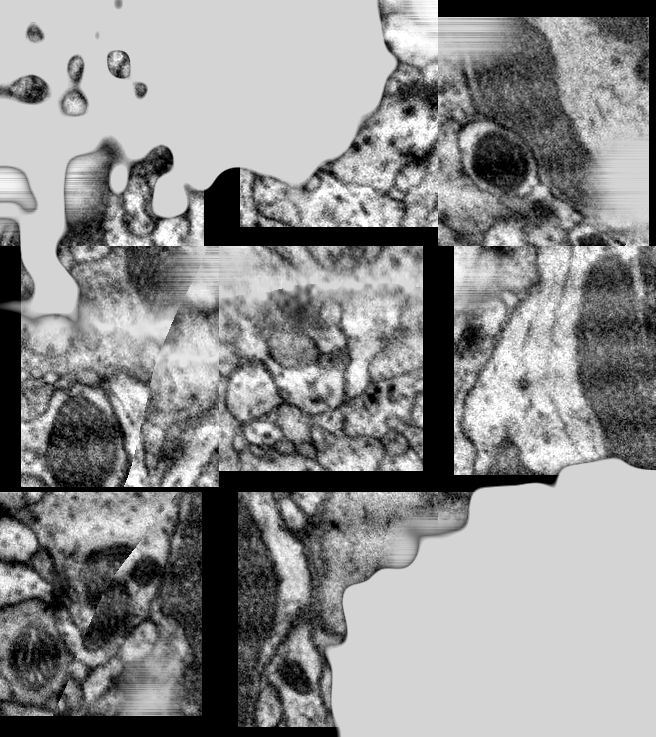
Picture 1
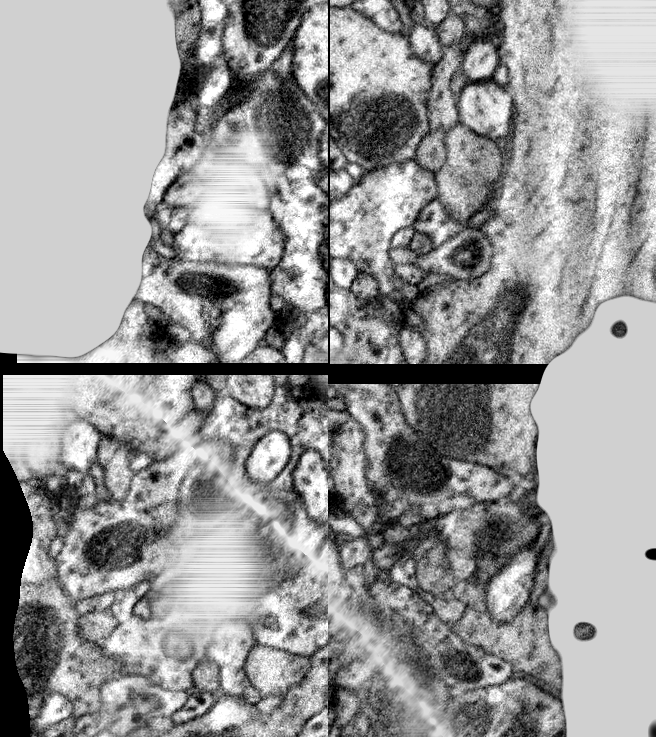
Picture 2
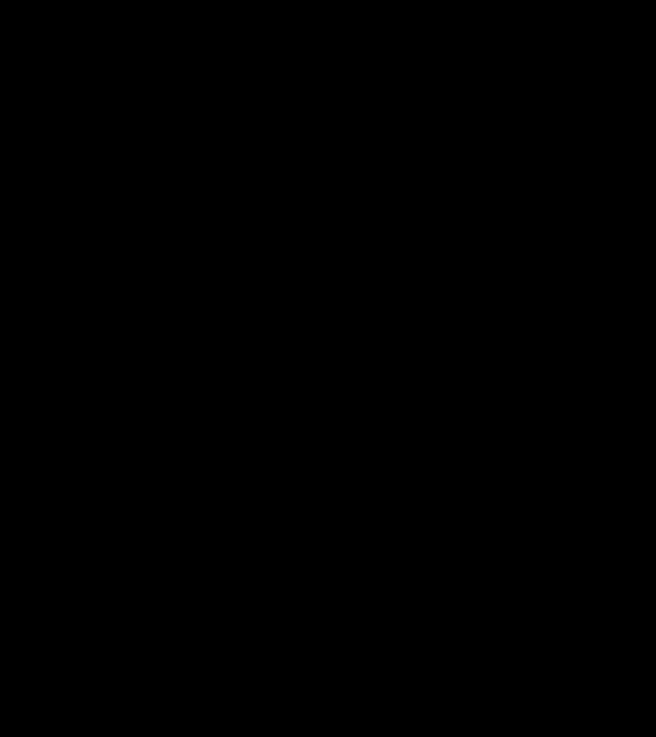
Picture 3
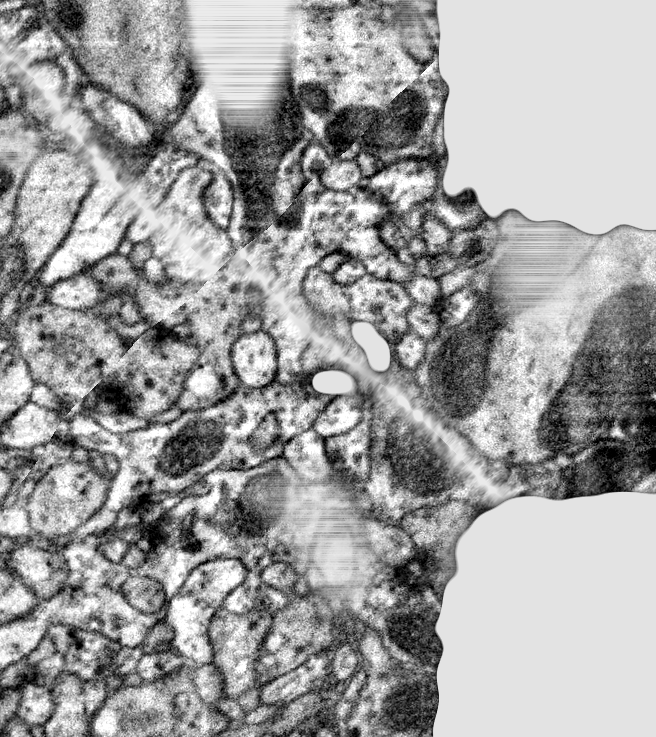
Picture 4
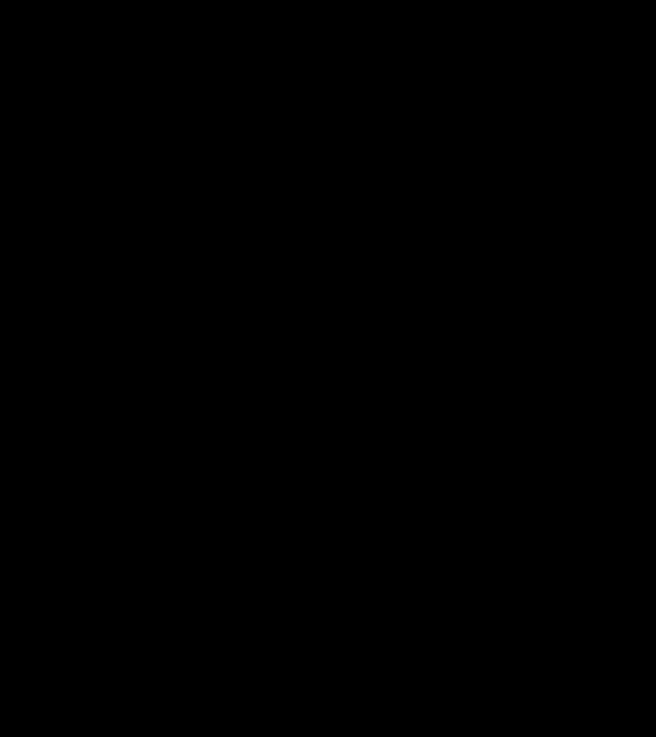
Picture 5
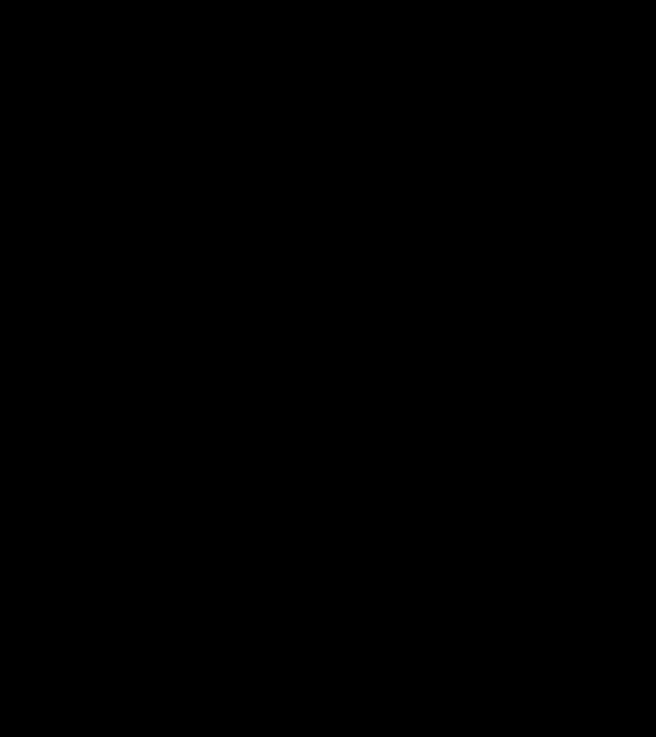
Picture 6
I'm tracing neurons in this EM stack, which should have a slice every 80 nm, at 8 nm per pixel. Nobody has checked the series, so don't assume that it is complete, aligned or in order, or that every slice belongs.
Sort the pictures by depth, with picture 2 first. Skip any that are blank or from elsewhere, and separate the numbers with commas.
2, 4, 1

